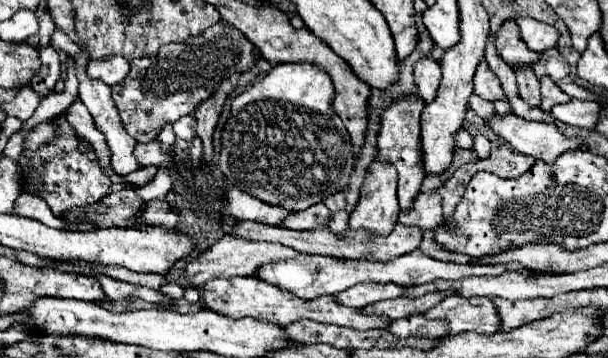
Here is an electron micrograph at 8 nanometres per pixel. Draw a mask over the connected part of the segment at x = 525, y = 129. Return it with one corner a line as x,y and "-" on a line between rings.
514,114
494,116
488,124
516,152
528,154
542,162
554,162
560,154
570,150
586,150
580,138
564,136
554,124
524,122
524,118
516,118

